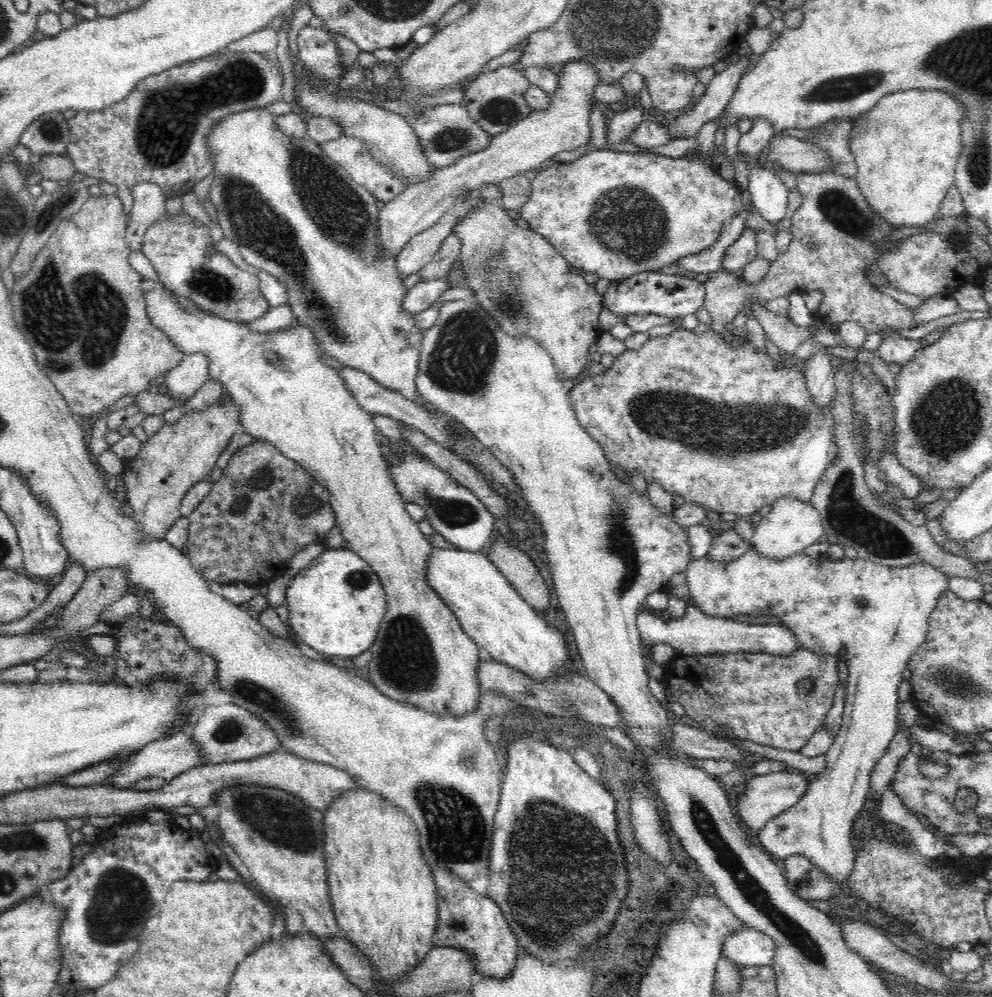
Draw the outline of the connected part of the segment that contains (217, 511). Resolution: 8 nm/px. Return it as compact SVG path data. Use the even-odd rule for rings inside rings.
M256 439L252 444L247 444L239 448L233 457L229 460L226 468L223 469L222 476L213 483L211 492L206 496L203 502L195 508L189 516L189 537L184 546L184 551L188 555L188 559L192 561L192 567L196 571L200 571L207 581L215 580L222 582L222 584L230 585L230 582L246 582L246 585L258 586L258 582L262 580L258 576L258 570L262 572L264 568L272 568L272 566L280 566L286 560L290 560L296 552L300 552L307 544L325 543L325 537L335 526L334 509L331 506L330 494L328 490L321 486L308 471L304 470L301 464L295 460L289 459L280 449L276 448L274 444L265 440Z

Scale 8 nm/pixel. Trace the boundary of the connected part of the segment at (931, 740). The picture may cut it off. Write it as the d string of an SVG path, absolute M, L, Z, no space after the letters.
M914 725L910 727L910 733L918 744L932 752L944 751L958 756L968 756L975 751L974 743L970 741L958 742L950 735L936 731L936 729L928 729L926 726L918 727L918 725Z

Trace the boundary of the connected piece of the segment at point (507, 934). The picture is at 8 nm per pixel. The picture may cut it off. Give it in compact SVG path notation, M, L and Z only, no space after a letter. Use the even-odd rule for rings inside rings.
M434 868L432 873L436 883L436 892L438 892L437 904L440 909L433 939L435 946L450 945L450 947L466 949L476 959L479 978L506 980L516 966L520 945L498 904L487 894L478 895L468 883L460 880L446 868Z

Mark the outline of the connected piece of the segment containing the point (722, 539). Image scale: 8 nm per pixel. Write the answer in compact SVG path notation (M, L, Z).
M731 528L719 531L714 536L707 557L715 562L732 562L732 560L744 556L744 552L748 552L750 548L753 548L751 541L742 539L742 536Z

